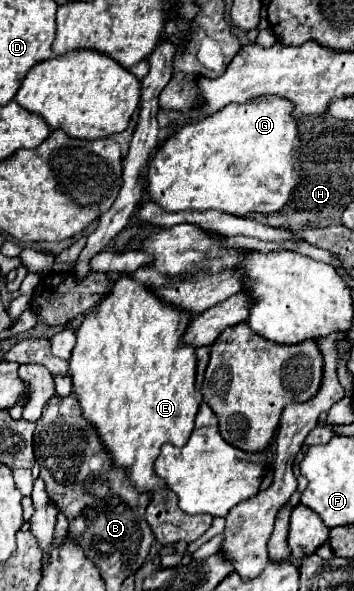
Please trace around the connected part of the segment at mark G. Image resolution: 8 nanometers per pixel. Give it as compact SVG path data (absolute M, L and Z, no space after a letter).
M260 96L244 104L228 104L198 122L172 132L148 162L146 196L164 212L218 210L234 216L280 210L298 182L296 152L300 136L292 118L292 102Z

